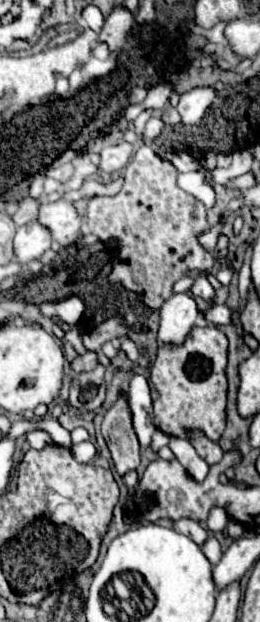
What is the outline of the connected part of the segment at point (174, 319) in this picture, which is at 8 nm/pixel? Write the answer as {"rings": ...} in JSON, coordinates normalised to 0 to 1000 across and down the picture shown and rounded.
{"rings":[[[731,471],[662,474],[615,497],[608,551],[692,555],[762,510],[754,484]]]}

